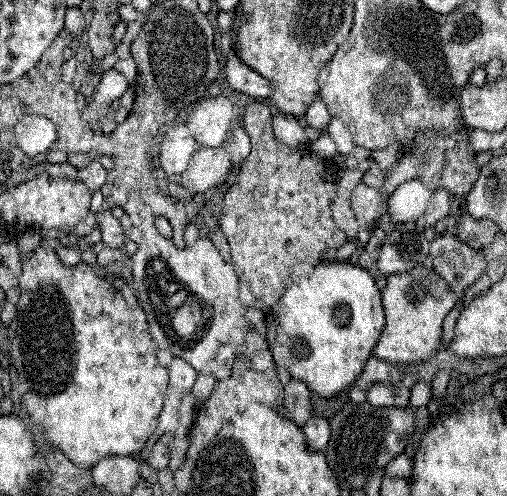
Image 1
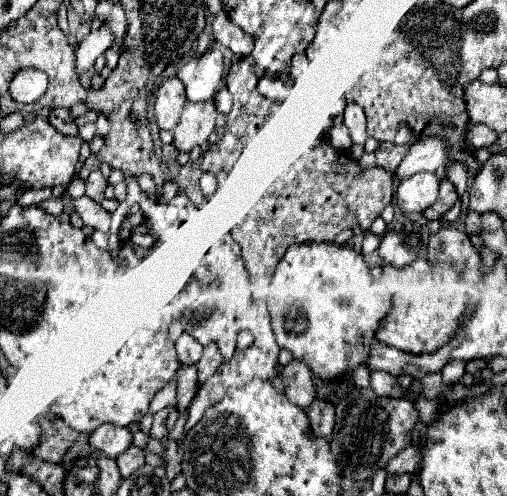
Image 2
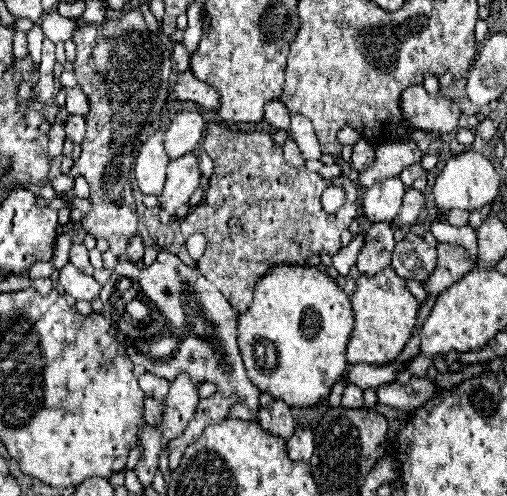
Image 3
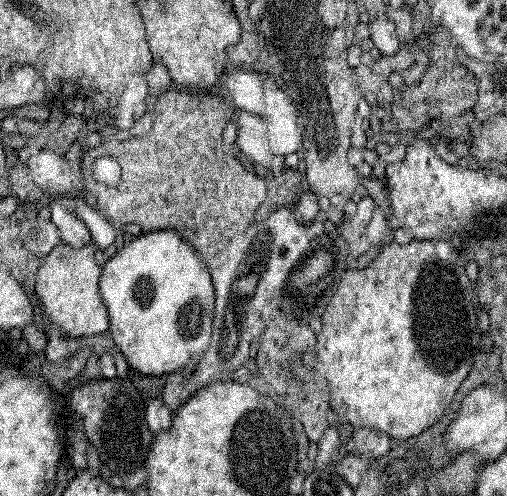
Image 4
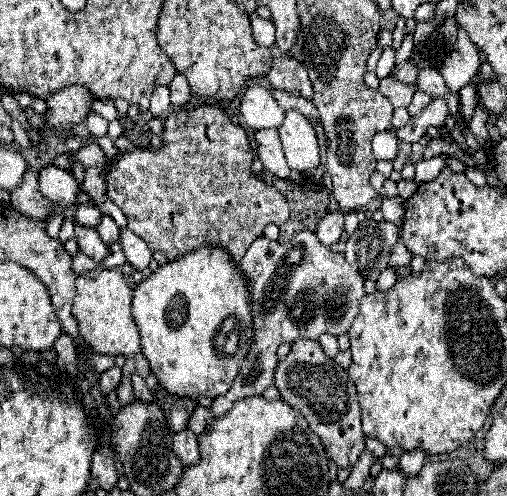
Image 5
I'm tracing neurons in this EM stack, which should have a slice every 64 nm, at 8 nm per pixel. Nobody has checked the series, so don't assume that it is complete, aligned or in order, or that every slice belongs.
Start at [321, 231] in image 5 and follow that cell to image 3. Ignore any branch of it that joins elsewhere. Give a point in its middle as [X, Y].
[135, 248]

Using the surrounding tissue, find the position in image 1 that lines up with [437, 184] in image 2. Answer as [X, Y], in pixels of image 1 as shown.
[434, 192]

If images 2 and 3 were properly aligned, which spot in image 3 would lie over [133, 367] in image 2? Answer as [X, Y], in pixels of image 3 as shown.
[103, 416]

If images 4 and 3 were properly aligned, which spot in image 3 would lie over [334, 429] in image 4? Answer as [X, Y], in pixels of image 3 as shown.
[127, 474]

